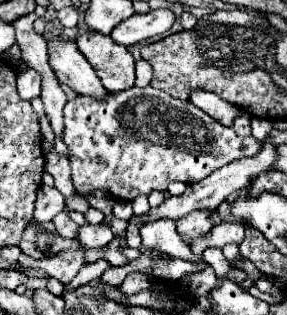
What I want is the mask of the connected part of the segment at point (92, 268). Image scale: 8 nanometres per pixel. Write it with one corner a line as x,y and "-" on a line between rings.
98,260
98,262
86,264
86,266
82,266
82,270
78,272
78,276
72,280
72,284
66,286
66,288
76,288
76,286
80,286
82,282
84,282
84,284
86,284
86,282
92,282
96,276
100,276
100,274
106,272
108,268
110,268
110,262
106,262
106,260

